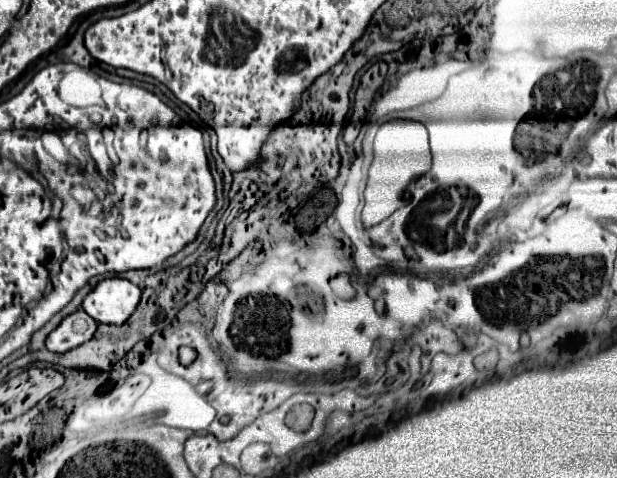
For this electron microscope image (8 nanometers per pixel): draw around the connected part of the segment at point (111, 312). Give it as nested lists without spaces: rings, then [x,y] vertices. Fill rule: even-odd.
[[[126,279],[100,281],[82,301],[82,309],[96,321],[106,325],[122,325],[140,301],[140,289]]]

